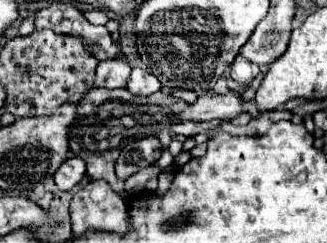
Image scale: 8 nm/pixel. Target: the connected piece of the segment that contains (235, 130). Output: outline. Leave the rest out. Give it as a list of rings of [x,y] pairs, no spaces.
[[[275,110],[272,113],[262,113],[258,115],[256,119],[252,119],[248,125],[244,127],[234,127],[230,123],[224,123],[222,129],[226,129],[228,133],[232,135],[262,135],[270,129],[272,123],[281,121],[281,120],[291,120],[293,113],[287,110]]]

